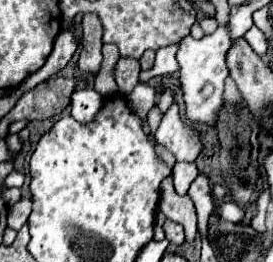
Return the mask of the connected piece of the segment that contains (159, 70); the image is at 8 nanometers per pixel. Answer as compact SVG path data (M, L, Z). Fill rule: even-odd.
M178 44L166 46L156 51L154 66L148 71L141 71L139 81L147 82L150 78L169 75L179 70L176 59Z

